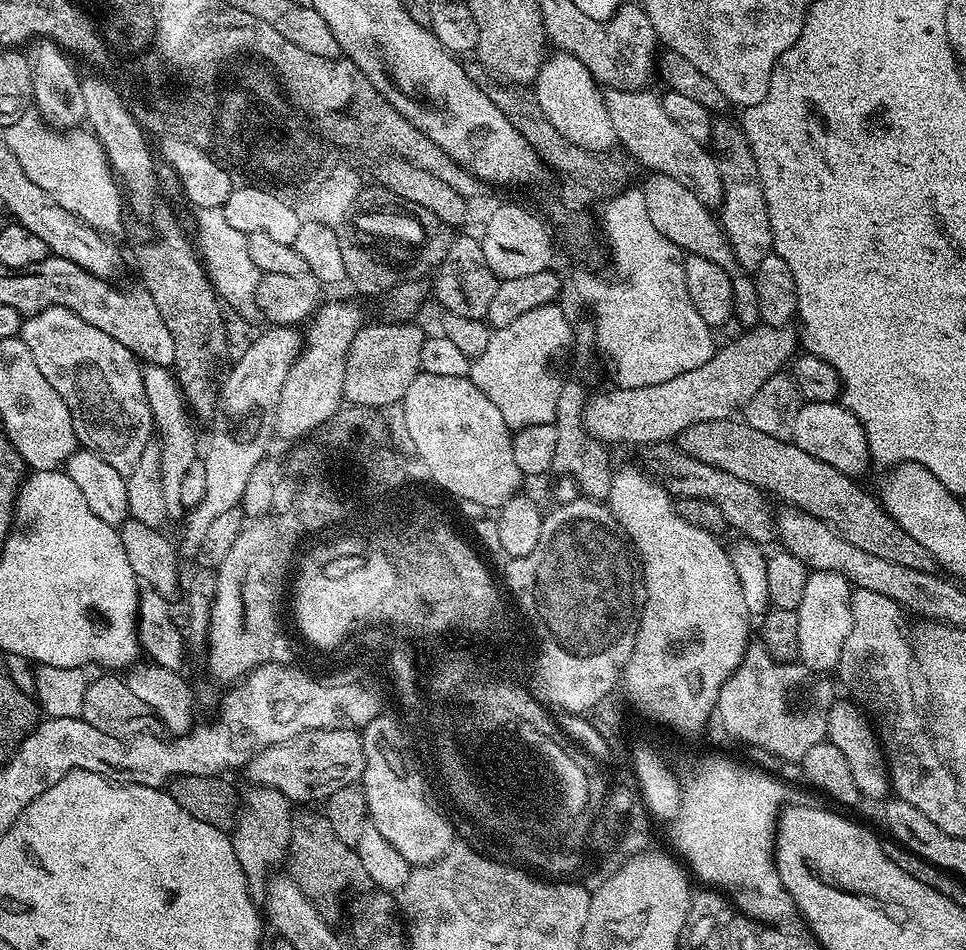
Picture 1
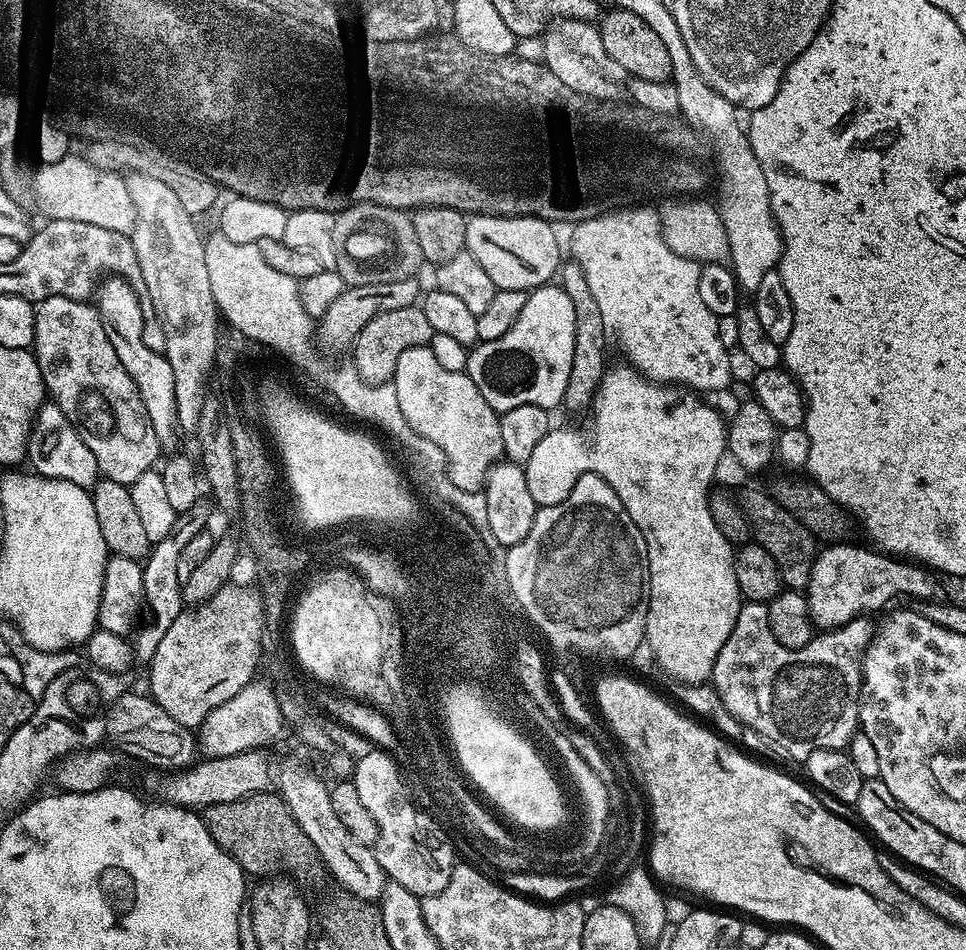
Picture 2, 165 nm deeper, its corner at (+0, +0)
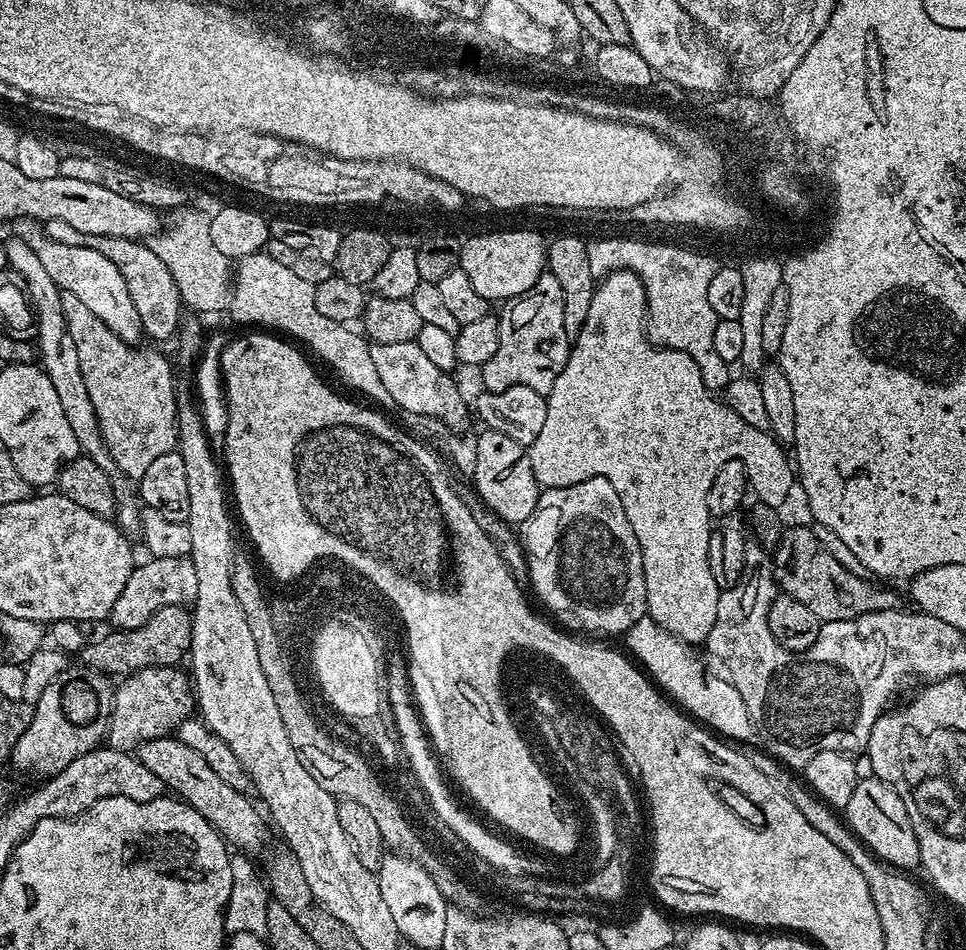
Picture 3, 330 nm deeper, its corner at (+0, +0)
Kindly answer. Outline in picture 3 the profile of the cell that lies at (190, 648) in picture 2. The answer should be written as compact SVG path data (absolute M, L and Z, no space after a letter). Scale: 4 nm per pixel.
M144 668L127 677L124 685L114 692L112 720L108 723L107 747L117 748L119 752L132 752L141 742L154 740L158 736L179 729L183 720L189 719L192 712L192 692L188 689L188 680L176 676L177 669Z

